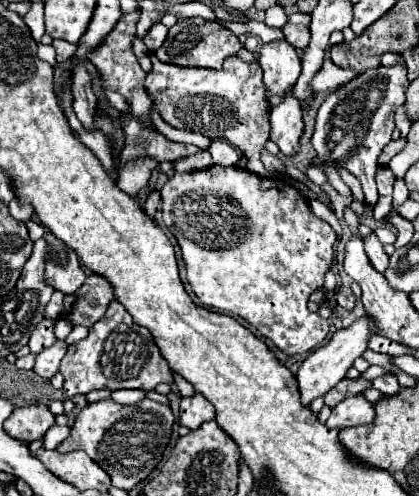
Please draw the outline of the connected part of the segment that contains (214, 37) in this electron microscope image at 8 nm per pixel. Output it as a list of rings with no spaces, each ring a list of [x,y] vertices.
[[[196,16],[196,18],[178,20],[170,28],[166,42],[156,50],[156,54],[162,62],[170,62],[170,64],[178,64],[178,66],[196,66],[196,68],[218,70],[222,66],[222,62],[228,56],[234,56],[240,48],[242,48],[240,38],[234,32],[230,32],[222,22],[204,20],[204,18]]]

